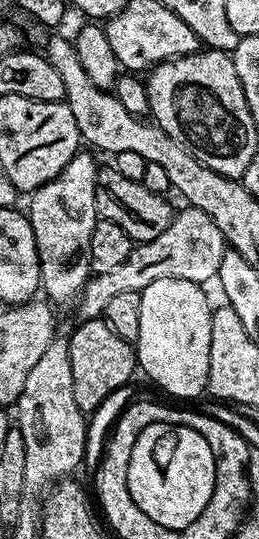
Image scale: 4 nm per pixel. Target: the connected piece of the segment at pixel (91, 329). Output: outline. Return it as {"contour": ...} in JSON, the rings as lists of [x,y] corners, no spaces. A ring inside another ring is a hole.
{"contour":[[[83,320],[75,333],[70,333],[69,362],[73,366],[73,398],[85,414],[95,412],[118,388],[123,388],[137,372],[137,357],[132,341],[116,334],[107,321]]]}

